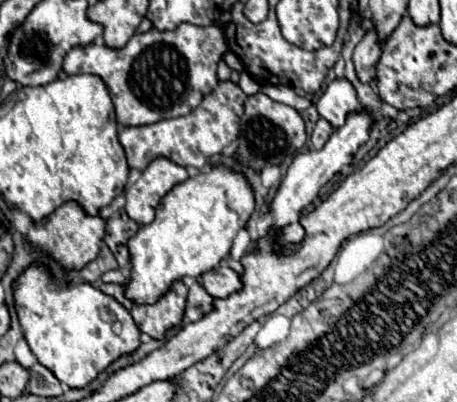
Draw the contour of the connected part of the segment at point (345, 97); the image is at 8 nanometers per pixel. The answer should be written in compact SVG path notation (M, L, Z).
M334 79L318 99L316 109L320 117L324 117L334 129L338 129L340 125L344 125L348 113L356 113L356 109L360 109L360 101L354 87L346 79Z

